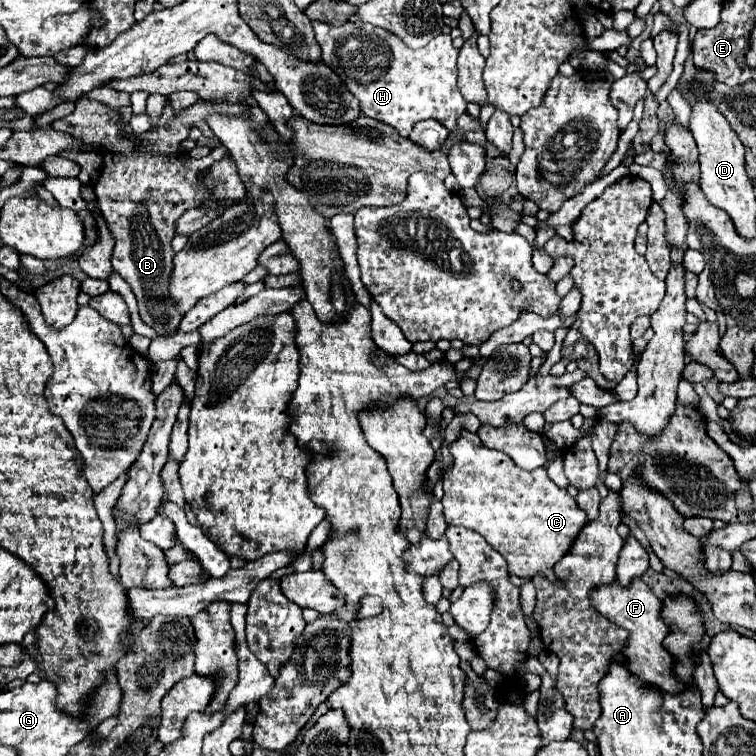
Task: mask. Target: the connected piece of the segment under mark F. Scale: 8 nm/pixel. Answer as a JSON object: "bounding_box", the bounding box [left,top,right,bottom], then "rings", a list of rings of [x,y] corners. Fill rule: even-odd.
{"bounding_box":[591,578,683,694],"rings":[[[635,578],[627,586],[619,586],[619,582],[611,582],[611,586],[599,586],[599,590],[591,594],[591,598],[595,598],[595,608],[603,616],[611,618],[611,622],[615,622],[617,626],[629,632],[627,650],[623,650],[623,654],[631,666],[631,672],[649,686],[655,686],[659,690],[673,692],[673,694],[681,692],[683,684],[671,674],[673,658],[661,644],[663,638],[667,636],[667,626],[659,616],[661,600],[653,594],[653,590],[641,578]]]}

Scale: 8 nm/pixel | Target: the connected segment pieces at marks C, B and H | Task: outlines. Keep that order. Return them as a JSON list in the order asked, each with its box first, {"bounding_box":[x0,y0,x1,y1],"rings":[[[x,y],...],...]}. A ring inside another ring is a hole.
[{"bounding_box":[441,430,587,580],"rings":[[[461,430],[459,438],[451,442],[449,452],[453,456],[453,464],[443,478],[445,494],[441,498],[445,522],[449,526],[463,526],[479,532],[507,560],[509,574],[535,576],[537,572],[541,572],[549,580],[555,580],[555,574],[551,570],[553,564],[565,556],[565,552],[571,548],[573,540],[587,522],[587,516],[577,506],[575,498],[571,498],[567,490],[559,488],[547,476],[545,468],[535,468],[529,472],[515,466],[515,462],[511,462],[507,454],[483,446],[483,442],[477,438],[475,432]]]},{"bounding_box":[51,98,247,336],"rings":[[[79,98],[75,112],[61,120],[55,120],[51,126],[83,140],[93,150],[99,150],[103,154],[103,168],[101,178],[95,186],[95,194],[101,214],[115,240],[111,256],[113,270],[123,276],[123,280],[137,296],[143,322],[153,326],[159,336],[163,336],[163,332],[175,334],[181,316],[171,306],[171,302],[167,302],[167,290],[175,256],[171,240],[175,236],[177,218],[207,198],[241,200],[247,192],[237,174],[237,166],[229,156],[213,164],[203,184],[197,182],[197,172],[185,168],[185,152],[179,152],[179,142],[187,138],[189,128],[173,120],[173,116],[161,116],[155,130],[139,136],[135,136],[131,130],[127,130],[125,136],[119,136],[117,122],[117,110],[111,110],[101,102],[89,98]],[[209,190],[213,190],[213,196]]]},{"bounding_box":[313,22,465,138],"rings":[[[313,22],[313,30],[315,30],[315,38],[321,46],[323,62],[331,70],[335,70],[335,74],[339,74],[339,78],[343,80],[347,90],[351,90],[351,94],[355,98],[359,98],[361,114],[393,126],[405,138],[409,136],[411,128],[419,120],[427,120],[427,118],[441,122],[447,130],[457,128],[455,120],[465,112],[465,102],[463,102],[463,96],[459,94],[459,86],[457,86],[457,54],[459,54],[459,50],[451,44],[451,36],[439,34],[425,48],[413,50],[413,48],[405,46],[403,40],[397,38],[395,34],[391,34],[383,28],[375,28],[371,24],[363,24],[363,22],[345,22],[335,32],[333,32],[333,26],[329,26],[329,24]]]}]

